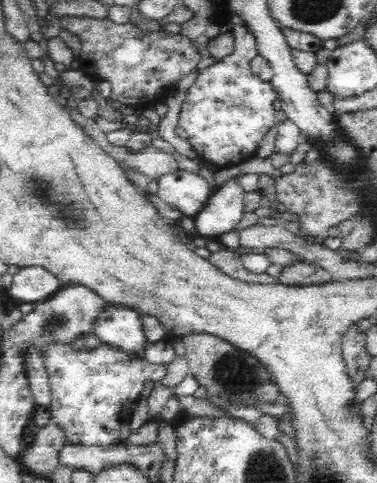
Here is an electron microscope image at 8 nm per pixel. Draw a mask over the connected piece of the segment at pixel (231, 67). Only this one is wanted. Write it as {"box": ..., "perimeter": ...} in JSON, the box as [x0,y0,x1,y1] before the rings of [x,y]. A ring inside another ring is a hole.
{"box":[179,19,278,168],"perimeter":[[[242,19],[234,24],[236,46],[232,54],[199,70],[197,79],[186,91],[179,114],[179,126],[186,131],[187,141],[208,165],[232,168],[256,157],[258,144],[266,132],[278,124],[274,100],[276,91],[251,71],[250,61],[258,51],[256,39]]]}

